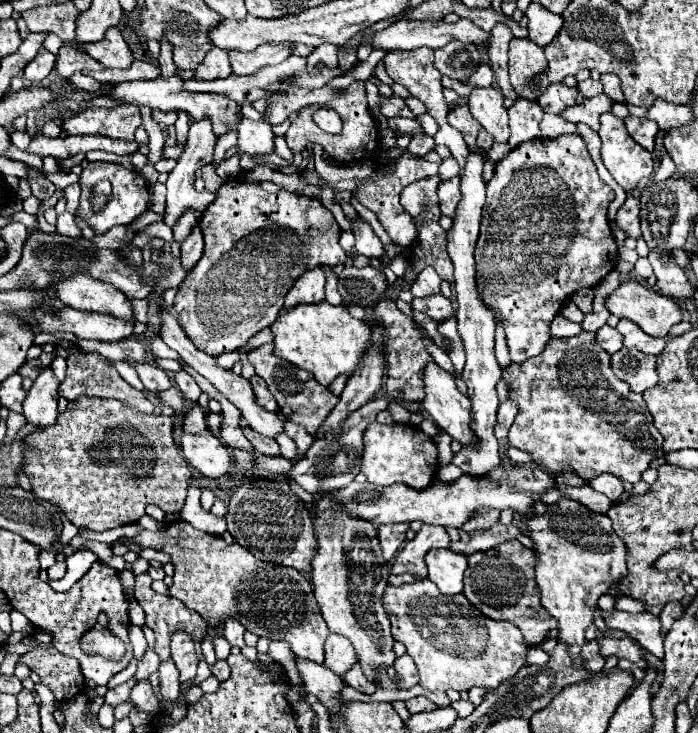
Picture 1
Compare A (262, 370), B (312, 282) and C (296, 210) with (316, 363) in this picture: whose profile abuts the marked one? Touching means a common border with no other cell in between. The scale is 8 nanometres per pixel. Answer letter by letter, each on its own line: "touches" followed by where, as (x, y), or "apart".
A: touches (297, 367)
B: touches (303, 303)
C: touches (276, 318)

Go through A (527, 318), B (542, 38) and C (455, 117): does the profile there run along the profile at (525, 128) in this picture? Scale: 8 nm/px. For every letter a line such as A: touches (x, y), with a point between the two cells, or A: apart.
A: touches (527, 141)
B: apart
C: apart

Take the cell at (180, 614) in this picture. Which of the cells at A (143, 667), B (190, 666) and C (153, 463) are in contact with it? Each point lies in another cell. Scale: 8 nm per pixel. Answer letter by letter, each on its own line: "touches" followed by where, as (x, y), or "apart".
A: touches (157, 655)
B: touches (176, 634)
C: apart

